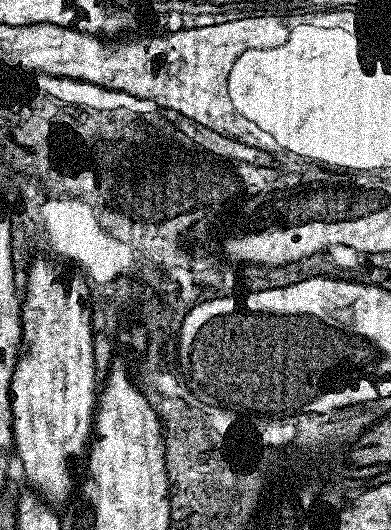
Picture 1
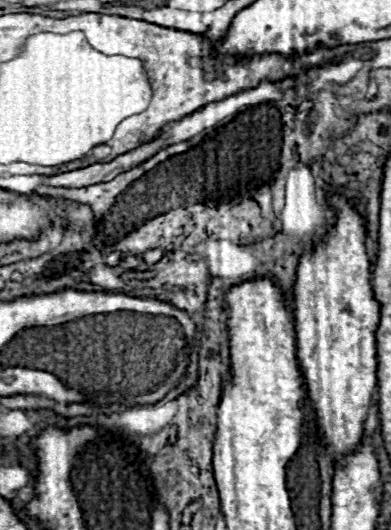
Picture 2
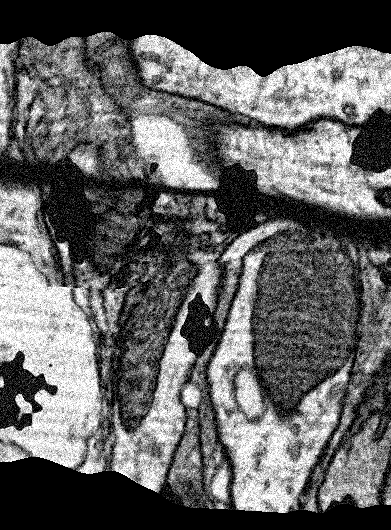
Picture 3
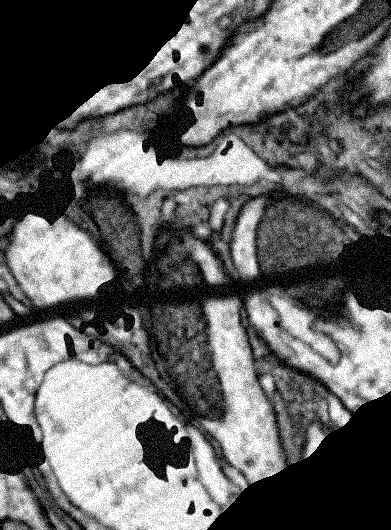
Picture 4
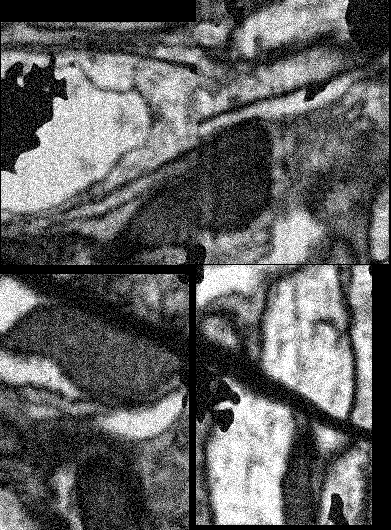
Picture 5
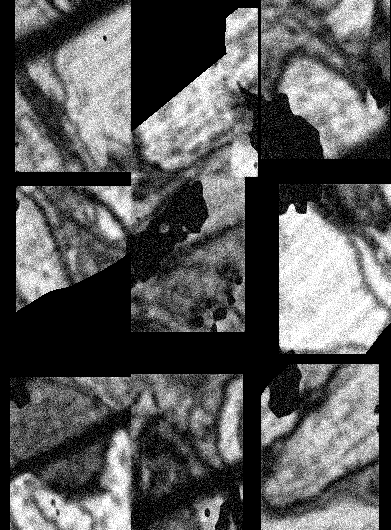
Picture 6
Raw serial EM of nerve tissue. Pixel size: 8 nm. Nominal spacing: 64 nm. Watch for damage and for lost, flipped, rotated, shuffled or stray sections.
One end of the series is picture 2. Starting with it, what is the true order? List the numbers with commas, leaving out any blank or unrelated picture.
2, 5, 1, 3, 6, 4

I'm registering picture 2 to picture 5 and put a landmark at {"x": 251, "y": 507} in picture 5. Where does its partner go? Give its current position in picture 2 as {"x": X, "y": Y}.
{"x": 261, "y": 528}

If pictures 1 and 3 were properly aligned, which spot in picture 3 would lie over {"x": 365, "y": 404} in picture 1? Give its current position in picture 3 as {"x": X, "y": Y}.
{"x": 335, "y": 425}

